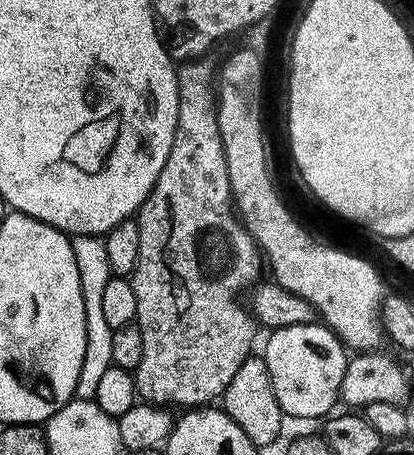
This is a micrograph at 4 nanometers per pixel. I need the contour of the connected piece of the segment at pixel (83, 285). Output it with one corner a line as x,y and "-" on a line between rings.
79,234
73,239
76,269
80,271
80,292
84,292
84,320
86,321
86,340
84,359
79,379
74,389
79,401
91,401
100,386
101,377
113,365
114,334
110,331
110,318
106,315
106,289
110,286
112,275
108,264
108,248
105,237
97,234

